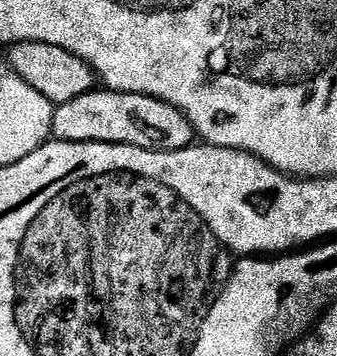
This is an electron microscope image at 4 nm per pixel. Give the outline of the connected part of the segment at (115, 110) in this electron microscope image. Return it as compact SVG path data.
M95 90L57 105L50 127L53 139L68 142L131 144L152 152L175 152L195 143L196 133L188 118L176 106L148 94Z

